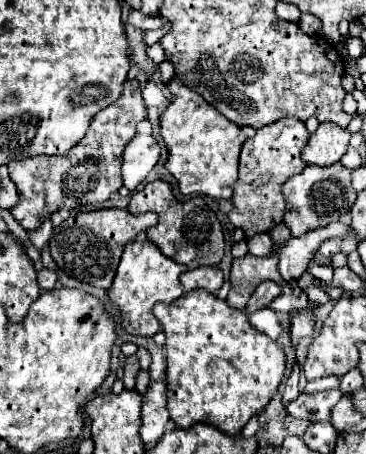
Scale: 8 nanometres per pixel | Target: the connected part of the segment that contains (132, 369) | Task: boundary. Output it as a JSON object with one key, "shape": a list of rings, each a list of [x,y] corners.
{"shape":[[[130,355],[126,357],[126,363],[124,363],[124,389],[134,389],[134,383],[136,383],[136,375],[138,375],[140,367],[138,367],[138,357],[136,355]]]}

